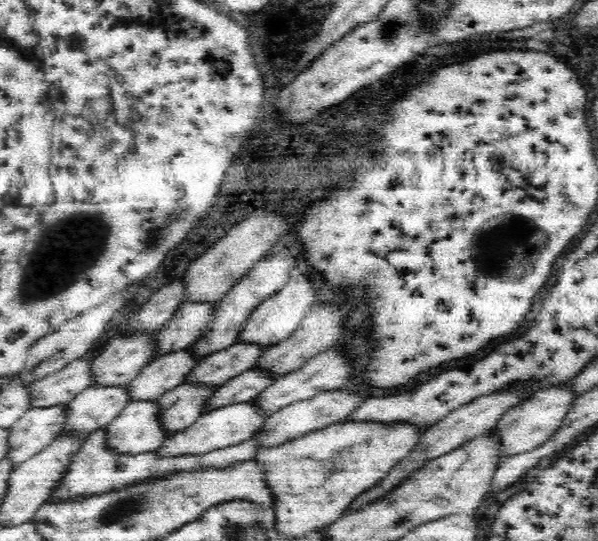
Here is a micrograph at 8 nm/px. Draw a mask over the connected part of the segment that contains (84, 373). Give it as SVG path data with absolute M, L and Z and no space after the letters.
M88 354L73 360L59 372L35 380L29 386L32 407L69 403L77 394L92 386L92 357Z

